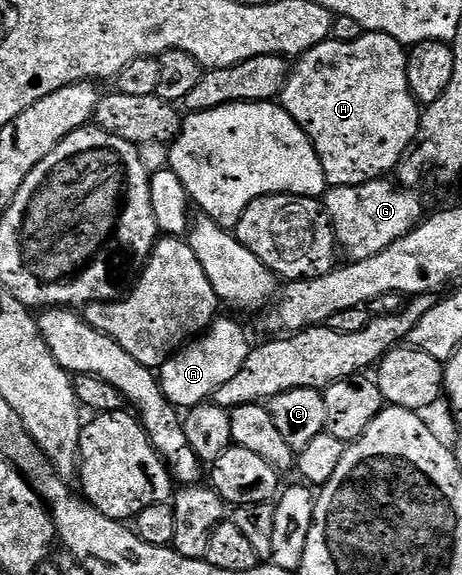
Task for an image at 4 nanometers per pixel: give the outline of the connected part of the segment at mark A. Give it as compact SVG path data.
M220 316L194 341L187 343L158 370L165 398L179 410L187 410L207 401L215 389L240 372L252 349L245 330L234 320Z

